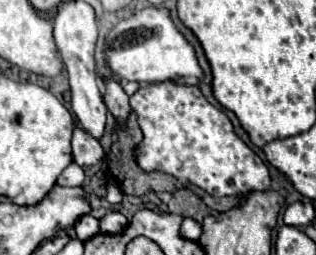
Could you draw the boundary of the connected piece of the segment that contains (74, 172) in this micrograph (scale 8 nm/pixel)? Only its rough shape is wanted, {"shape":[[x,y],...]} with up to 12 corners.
{"shape":[[71,163],[57,179],[57,185],[77,187],[85,175],[77,163]]}

